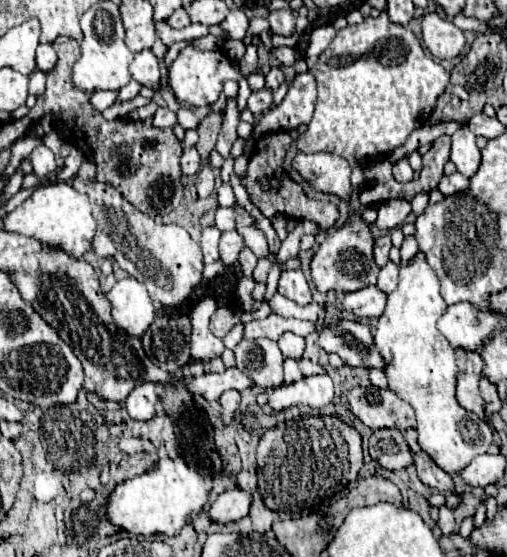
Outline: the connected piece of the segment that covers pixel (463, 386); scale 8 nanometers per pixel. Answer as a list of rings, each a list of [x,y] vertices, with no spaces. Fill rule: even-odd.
[[[456,350],[456,360],[458,360],[458,390],[456,390],[456,398],[460,402],[462,408],[474,412],[478,418],[482,420],[490,420],[486,408],[484,408],[484,400],[480,396],[478,390],[478,380],[482,376],[482,356],[478,352],[466,352],[466,350]]]

